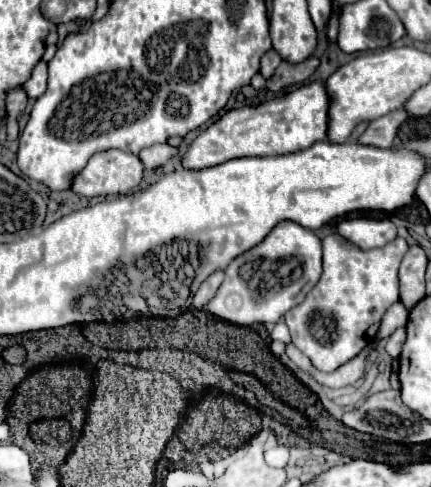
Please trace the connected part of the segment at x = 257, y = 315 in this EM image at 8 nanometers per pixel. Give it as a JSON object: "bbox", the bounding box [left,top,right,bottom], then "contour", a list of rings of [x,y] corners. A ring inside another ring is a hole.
{"bbox":[203,222,321,326],"contour":[[[279,222],[263,242],[239,254],[227,268],[225,280],[217,294],[203,306],[221,320],[239,326],[277,322],[287,310],[297,306],[307,290],[315,286],[321,276],[321,240],[319,236],[299,226],[297,222]]]}

